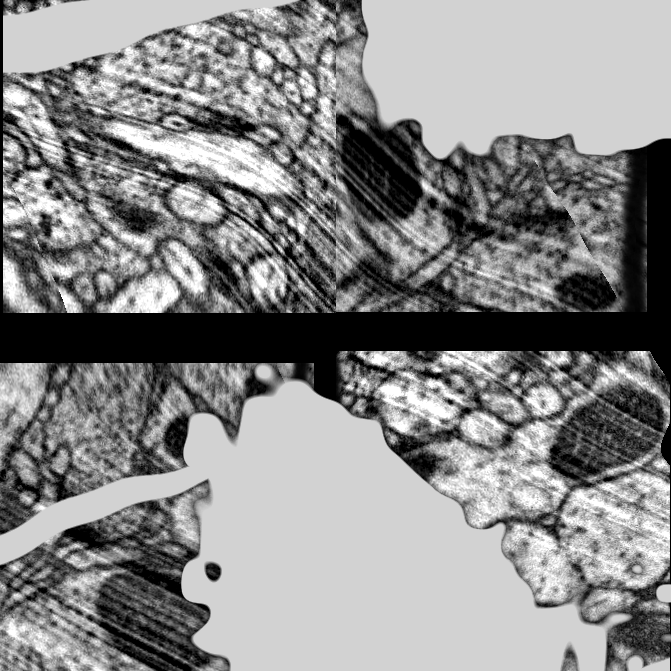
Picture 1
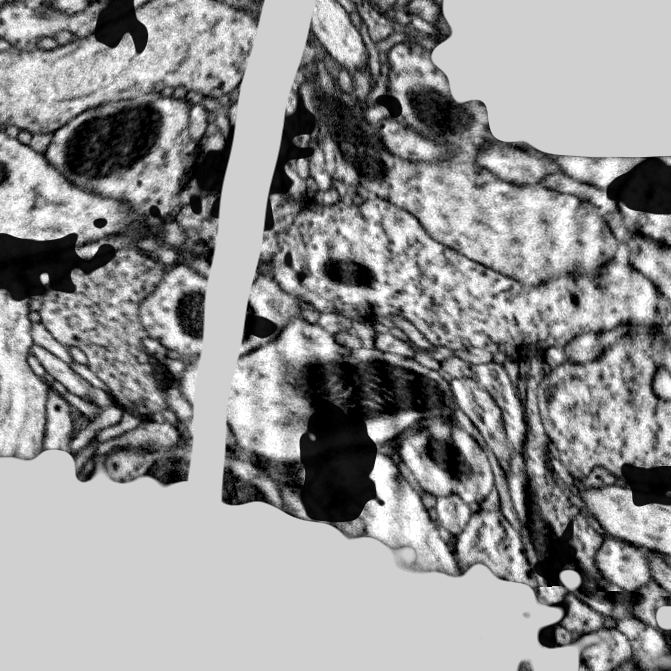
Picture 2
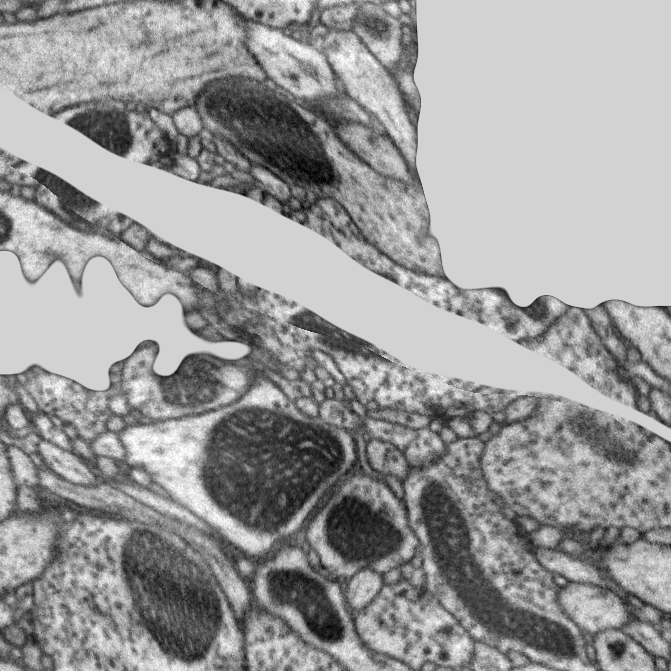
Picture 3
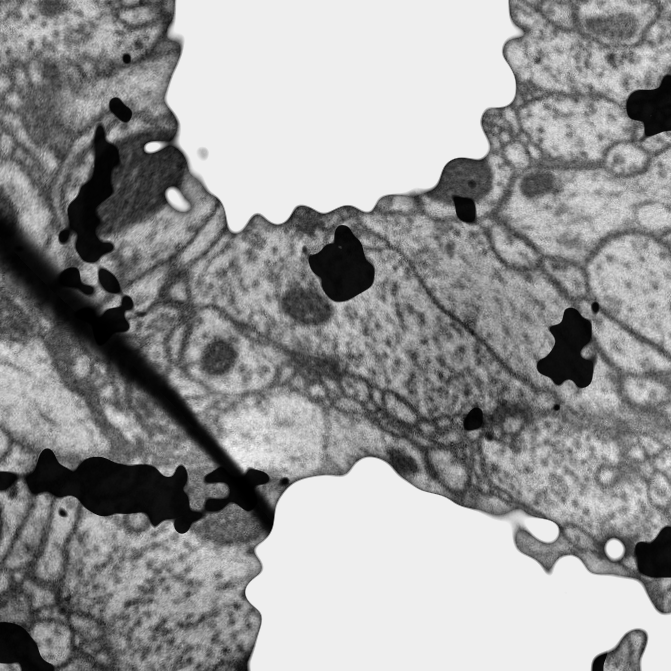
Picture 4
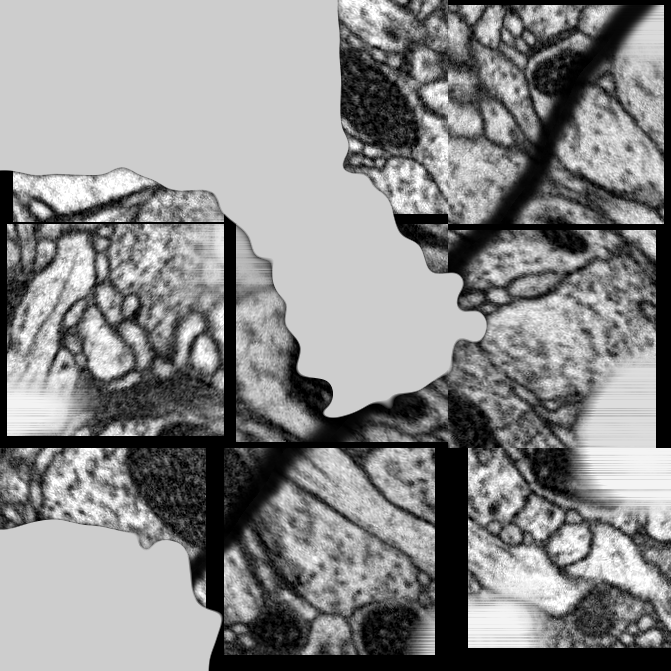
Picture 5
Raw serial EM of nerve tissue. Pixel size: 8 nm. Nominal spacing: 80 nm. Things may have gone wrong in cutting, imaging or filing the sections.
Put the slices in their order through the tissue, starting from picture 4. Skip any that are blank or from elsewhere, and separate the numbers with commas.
4, 1, 2, 5, 3

